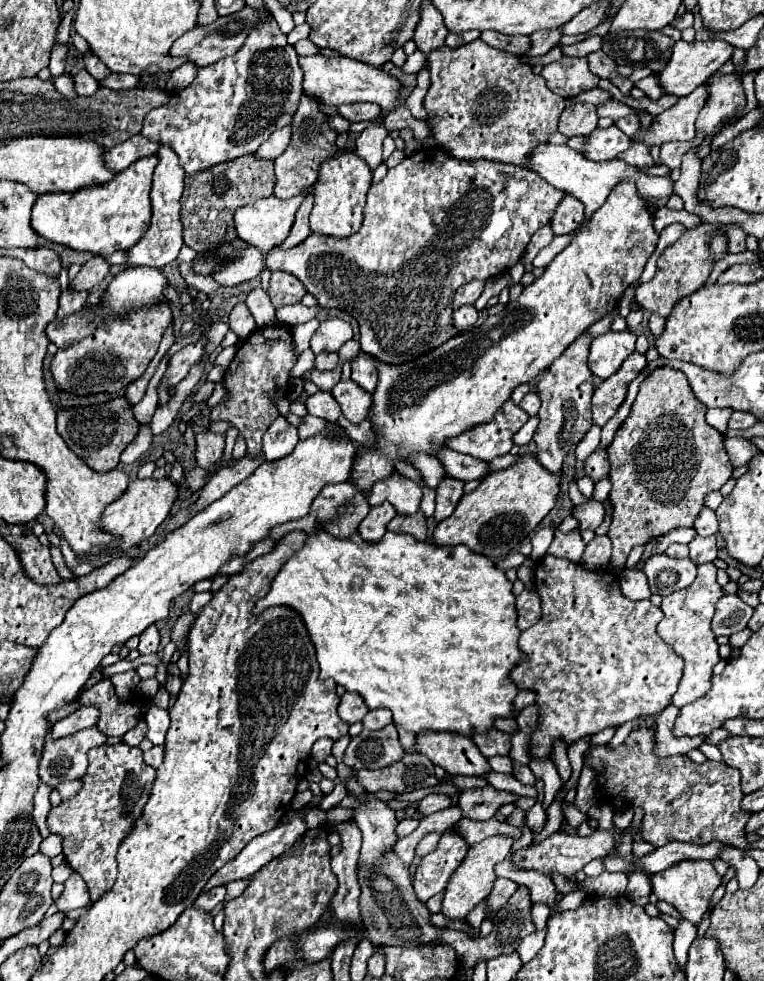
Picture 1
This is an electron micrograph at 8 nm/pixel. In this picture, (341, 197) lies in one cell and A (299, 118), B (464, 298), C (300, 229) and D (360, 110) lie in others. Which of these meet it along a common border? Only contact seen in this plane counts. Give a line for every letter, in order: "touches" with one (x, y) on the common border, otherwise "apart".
A: touches (319, 165)
B: apart
C: touches (311, 209)
D: apart

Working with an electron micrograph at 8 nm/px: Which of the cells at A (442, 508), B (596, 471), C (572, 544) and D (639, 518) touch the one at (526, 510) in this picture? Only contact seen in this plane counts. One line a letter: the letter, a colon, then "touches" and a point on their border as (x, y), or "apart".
A: touches (453, 509)
B: apart
C: apart
D: apart

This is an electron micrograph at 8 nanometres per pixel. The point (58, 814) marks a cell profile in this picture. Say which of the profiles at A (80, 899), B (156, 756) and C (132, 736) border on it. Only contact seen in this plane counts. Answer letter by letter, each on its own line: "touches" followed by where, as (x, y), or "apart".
A: touches (85, 884)
B: touches (147, 763)
C: touches (129, 745)

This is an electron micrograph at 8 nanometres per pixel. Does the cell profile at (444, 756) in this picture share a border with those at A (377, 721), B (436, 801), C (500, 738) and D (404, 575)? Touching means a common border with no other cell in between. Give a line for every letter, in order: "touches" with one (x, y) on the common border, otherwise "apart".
A: apart
B: apart
C: touches (479, 749)
D: touches (445, 731)

